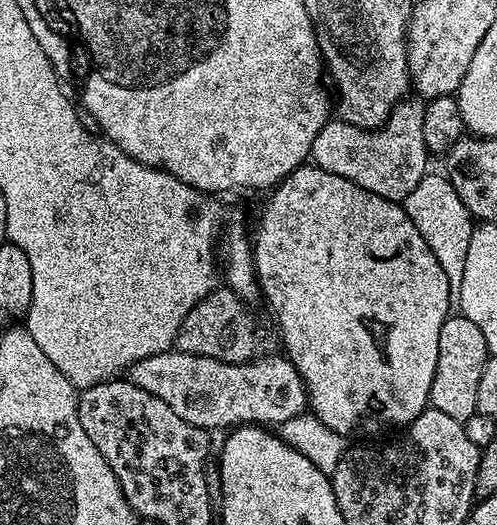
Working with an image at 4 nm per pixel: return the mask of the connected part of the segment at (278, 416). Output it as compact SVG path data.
M171 350L136 361L128 369L128 378L140 390L156 394L160 402L168 402L175 414L197 428L279 426L307 411L306 384L285 355L266 355L243 364L229 364L200 354Z

